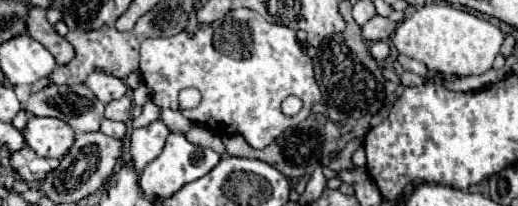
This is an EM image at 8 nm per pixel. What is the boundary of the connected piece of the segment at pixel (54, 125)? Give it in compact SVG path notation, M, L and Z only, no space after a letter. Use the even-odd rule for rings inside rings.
M32 116L22 134L26 146L44 158L62 158L74 142L72 128L58 118Z

